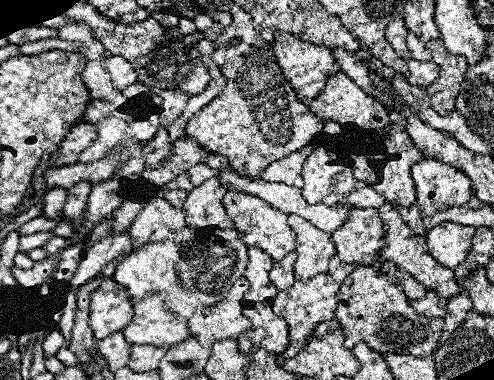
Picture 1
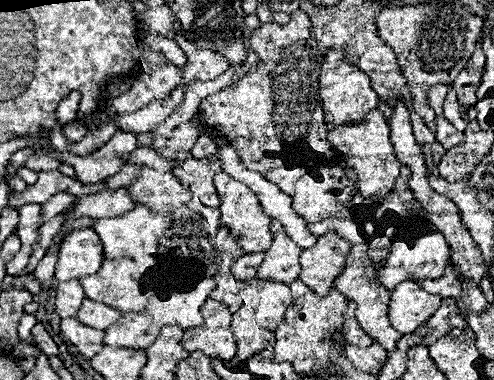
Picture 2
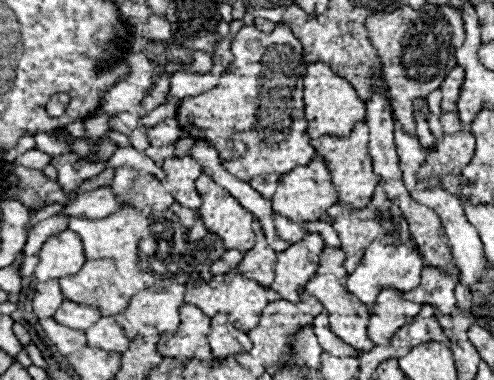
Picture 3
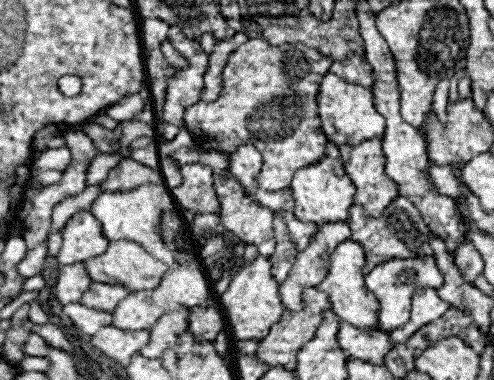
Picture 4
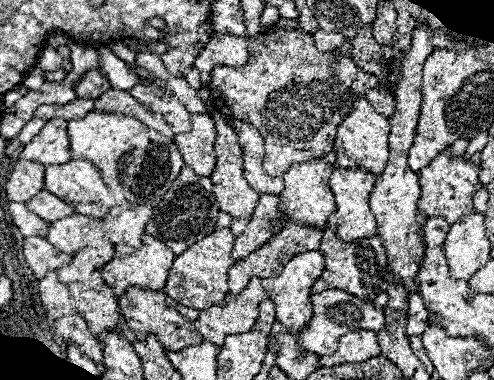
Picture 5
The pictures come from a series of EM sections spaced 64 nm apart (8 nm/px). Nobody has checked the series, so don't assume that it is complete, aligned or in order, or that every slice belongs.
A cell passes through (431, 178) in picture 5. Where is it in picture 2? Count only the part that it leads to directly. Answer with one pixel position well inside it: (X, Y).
(458, 163)

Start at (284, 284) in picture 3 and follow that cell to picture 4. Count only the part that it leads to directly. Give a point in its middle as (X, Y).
(311, 267)

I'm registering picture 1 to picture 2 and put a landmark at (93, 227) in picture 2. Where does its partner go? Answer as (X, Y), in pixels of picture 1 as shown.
(110, 275)

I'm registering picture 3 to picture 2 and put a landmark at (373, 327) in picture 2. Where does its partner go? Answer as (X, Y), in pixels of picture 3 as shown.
(348, 336)

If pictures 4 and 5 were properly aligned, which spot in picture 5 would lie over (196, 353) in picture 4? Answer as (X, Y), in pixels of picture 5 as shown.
(102, 296)

